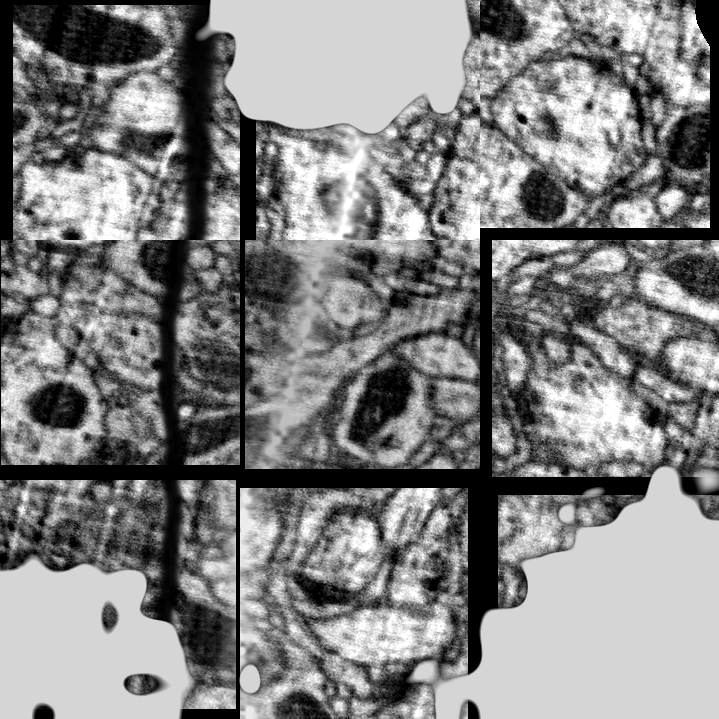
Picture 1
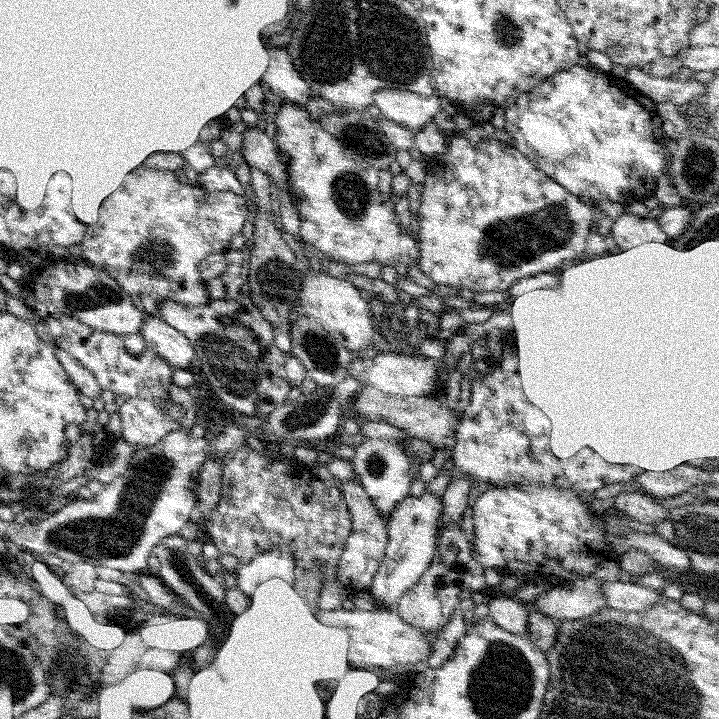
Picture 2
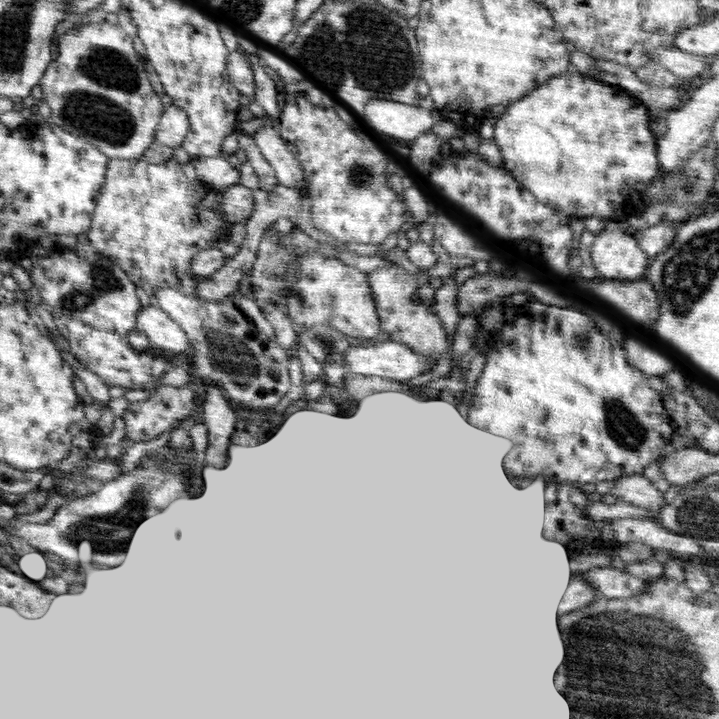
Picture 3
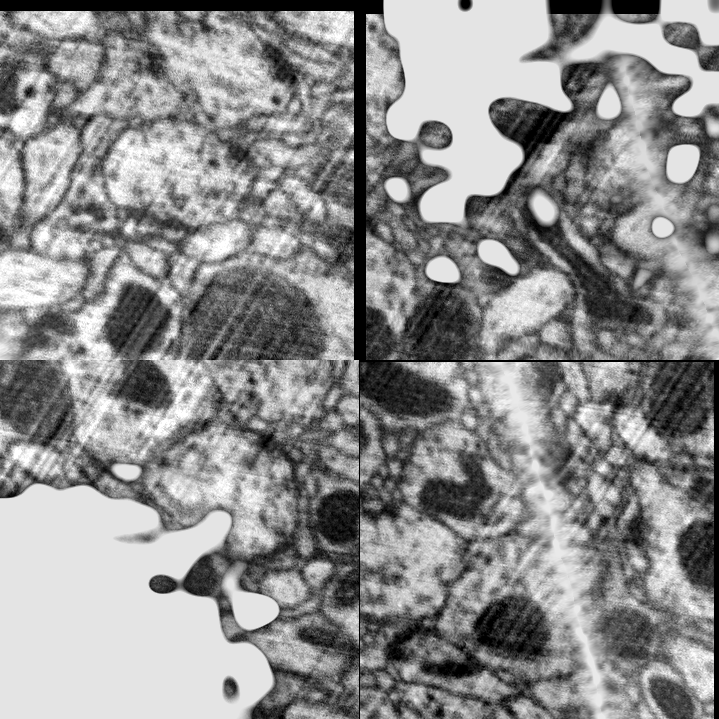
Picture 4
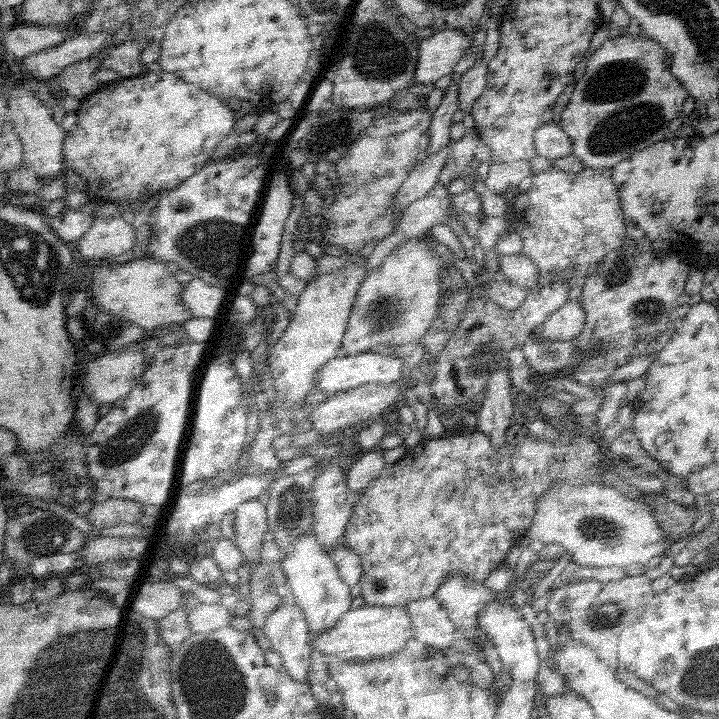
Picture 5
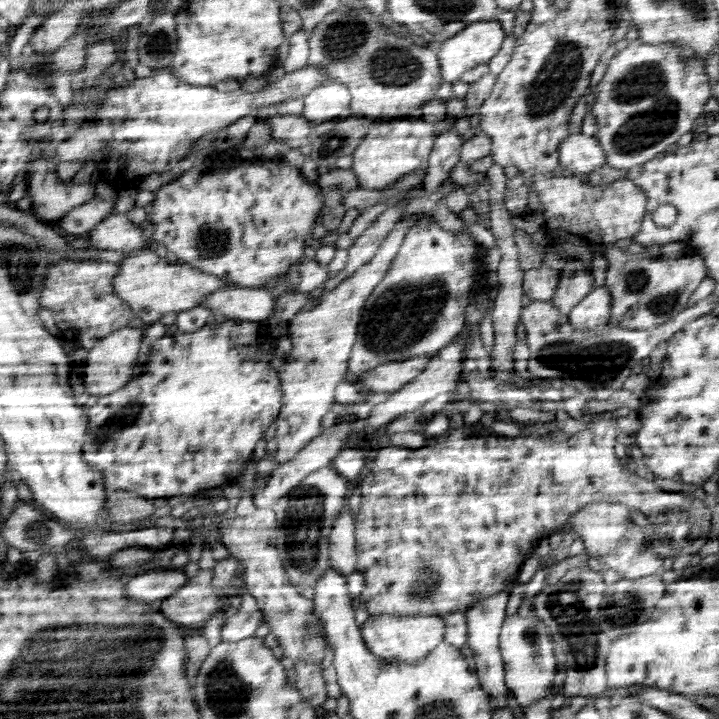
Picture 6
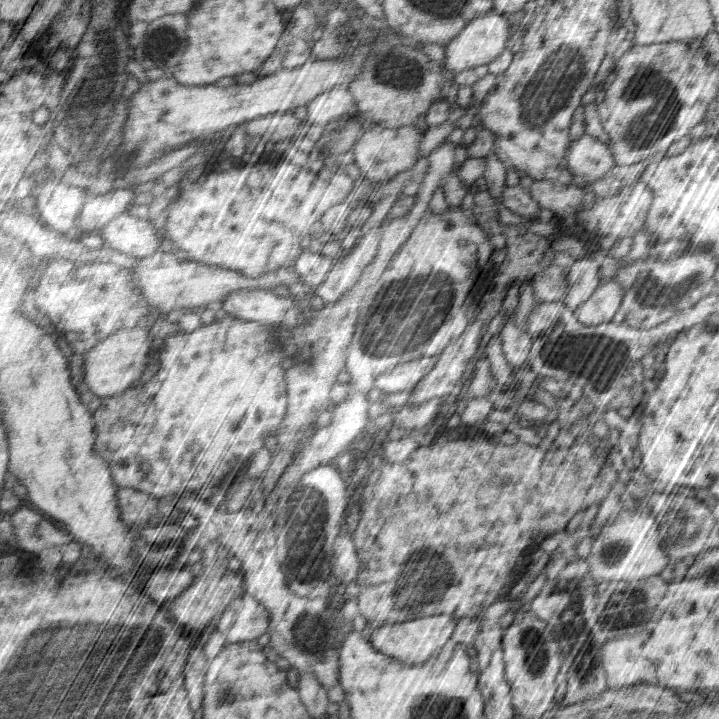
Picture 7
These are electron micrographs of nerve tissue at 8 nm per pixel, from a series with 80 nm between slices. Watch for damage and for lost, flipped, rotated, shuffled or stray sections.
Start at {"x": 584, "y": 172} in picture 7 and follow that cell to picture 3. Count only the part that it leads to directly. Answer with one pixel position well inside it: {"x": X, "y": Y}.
{"x": 173, "y": 127}

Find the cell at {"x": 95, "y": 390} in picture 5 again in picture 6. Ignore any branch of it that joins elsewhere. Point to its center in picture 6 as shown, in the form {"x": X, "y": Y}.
{"x": 112, "y": 363}

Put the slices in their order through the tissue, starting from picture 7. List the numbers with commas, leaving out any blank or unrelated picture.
7, 6, 5, 3, 2, 4, 1

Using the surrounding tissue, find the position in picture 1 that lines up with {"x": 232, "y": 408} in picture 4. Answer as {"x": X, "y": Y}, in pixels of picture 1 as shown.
{"x": 579, "y": 36}

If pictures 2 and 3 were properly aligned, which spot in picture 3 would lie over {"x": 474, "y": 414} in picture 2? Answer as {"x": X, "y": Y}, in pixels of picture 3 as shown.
{"x": 486, "y": 396}

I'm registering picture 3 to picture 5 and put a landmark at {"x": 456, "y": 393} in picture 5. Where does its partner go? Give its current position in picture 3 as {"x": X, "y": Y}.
{"x": 259, "y": 390}

